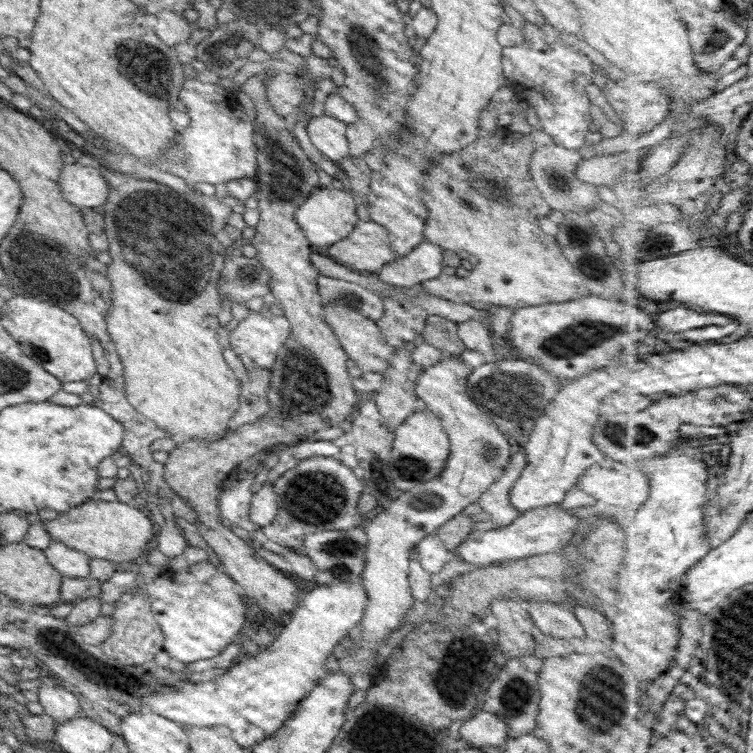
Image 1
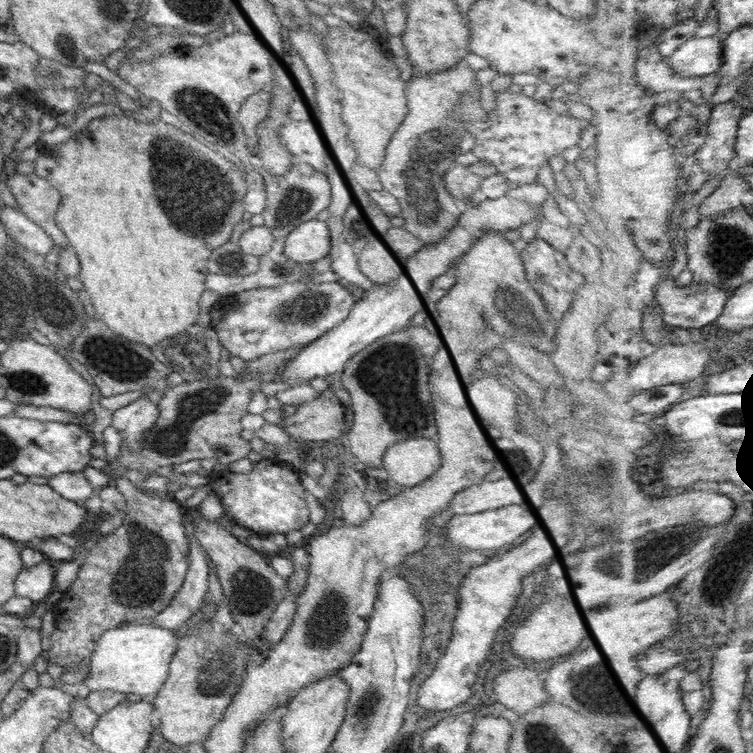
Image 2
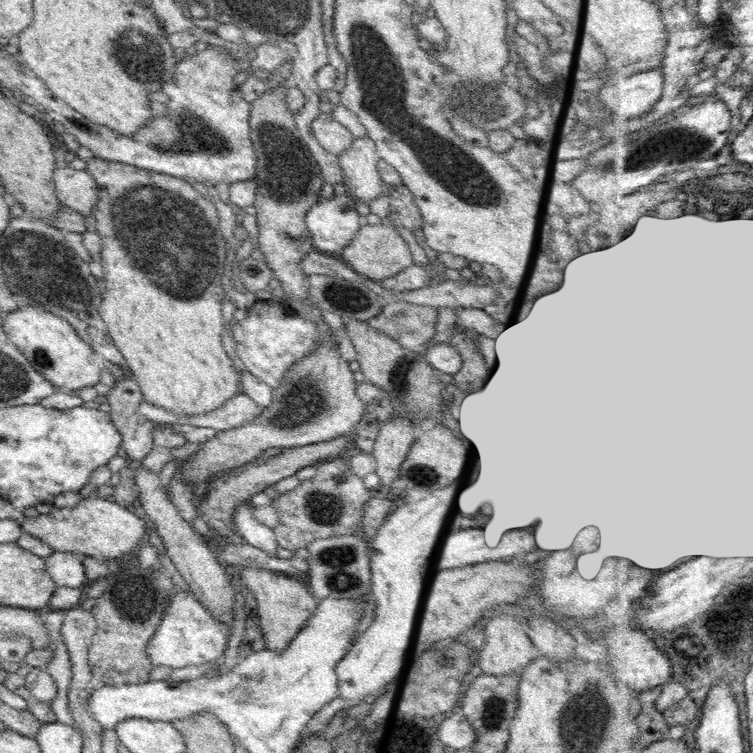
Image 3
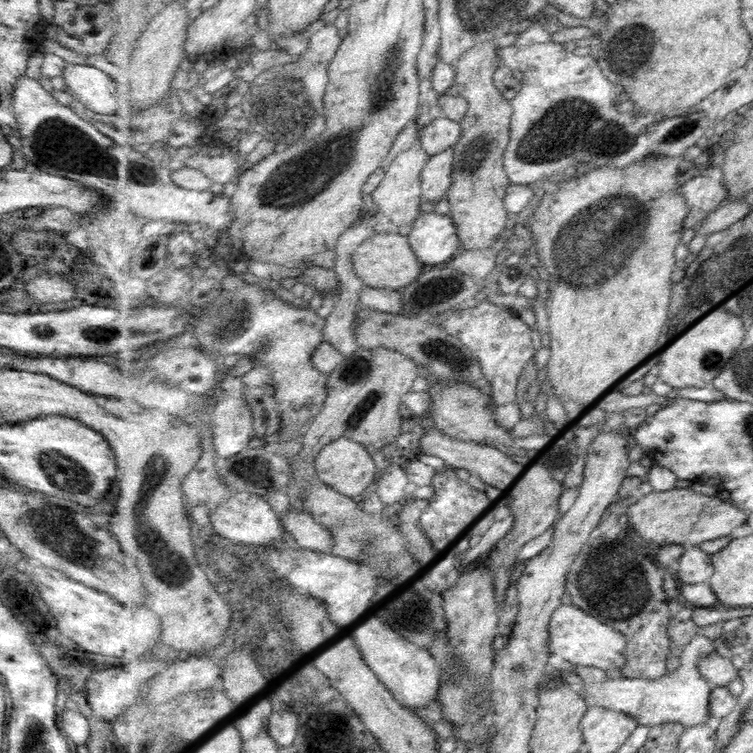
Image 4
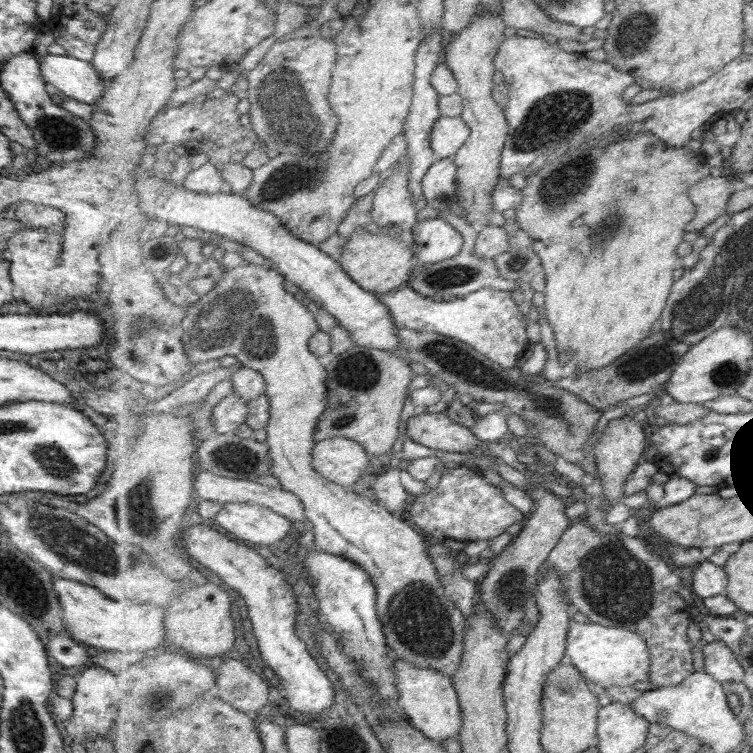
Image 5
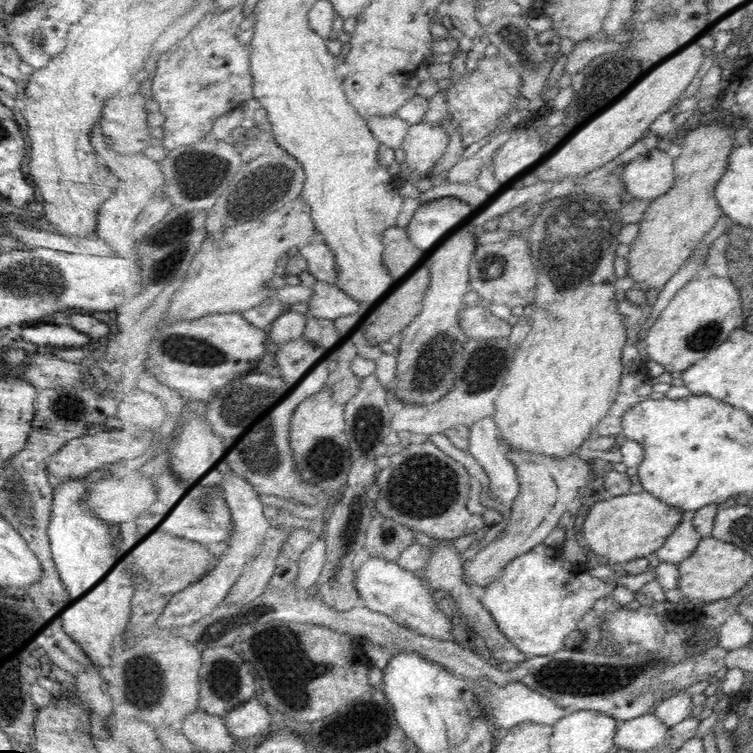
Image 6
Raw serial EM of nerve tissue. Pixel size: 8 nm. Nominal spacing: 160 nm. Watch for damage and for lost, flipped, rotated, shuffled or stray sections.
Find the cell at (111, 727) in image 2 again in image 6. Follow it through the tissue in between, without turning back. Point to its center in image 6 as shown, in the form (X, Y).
(588, 735)

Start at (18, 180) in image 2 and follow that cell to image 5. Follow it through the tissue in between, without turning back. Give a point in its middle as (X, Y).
(712, 196)

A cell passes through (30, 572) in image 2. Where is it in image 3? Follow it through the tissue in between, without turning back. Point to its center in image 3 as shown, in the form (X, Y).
(66, 570)

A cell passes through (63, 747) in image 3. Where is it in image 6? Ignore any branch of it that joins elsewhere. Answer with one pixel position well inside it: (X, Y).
(645, 735)

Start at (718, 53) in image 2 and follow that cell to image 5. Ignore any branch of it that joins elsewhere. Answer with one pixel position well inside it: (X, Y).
(75, 78)

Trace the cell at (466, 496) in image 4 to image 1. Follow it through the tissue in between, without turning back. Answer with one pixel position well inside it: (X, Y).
(320, 494)

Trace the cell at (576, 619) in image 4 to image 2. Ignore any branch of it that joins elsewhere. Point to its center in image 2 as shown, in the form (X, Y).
(130, 659)

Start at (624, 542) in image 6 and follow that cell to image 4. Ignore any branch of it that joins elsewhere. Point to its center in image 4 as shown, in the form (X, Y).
(680, 518)

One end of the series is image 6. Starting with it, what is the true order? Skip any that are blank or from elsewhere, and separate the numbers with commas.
6, 1, 3, 4, 5, 2

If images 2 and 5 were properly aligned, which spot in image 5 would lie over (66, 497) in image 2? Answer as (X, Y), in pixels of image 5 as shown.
(693, 502)

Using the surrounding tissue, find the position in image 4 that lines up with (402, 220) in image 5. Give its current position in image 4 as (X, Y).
(406, 225)

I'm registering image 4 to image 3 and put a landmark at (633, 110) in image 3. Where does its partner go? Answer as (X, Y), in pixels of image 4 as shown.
(110, 115)

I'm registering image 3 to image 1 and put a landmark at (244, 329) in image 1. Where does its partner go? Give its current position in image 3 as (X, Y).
(252, 331)

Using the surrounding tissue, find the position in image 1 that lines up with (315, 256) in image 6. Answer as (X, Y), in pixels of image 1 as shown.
(443, 249)

